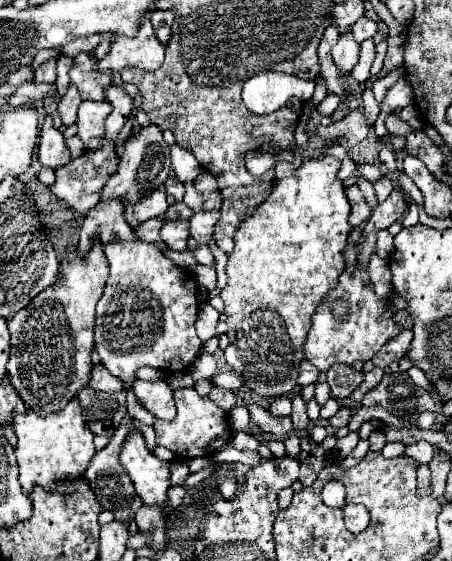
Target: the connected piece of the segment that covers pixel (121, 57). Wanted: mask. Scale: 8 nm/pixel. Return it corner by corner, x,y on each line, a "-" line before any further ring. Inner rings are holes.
141,18
137,36
127,38
113,34
109,52
99,60
99,69
111,74
122,72
127,66
137,66
143,70
157,70
163,62
165,46
155,38
149,18

